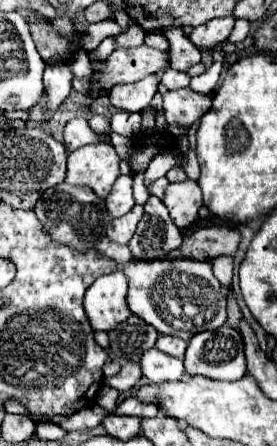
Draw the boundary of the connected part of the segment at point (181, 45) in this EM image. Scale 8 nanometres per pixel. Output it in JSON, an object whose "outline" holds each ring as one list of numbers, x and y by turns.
{"outline":[[181,28,163,30,167,40,171,42,171,64,177,64,177,70,187,70,201,62,201,52,191,44,187,36,183,36]]}

